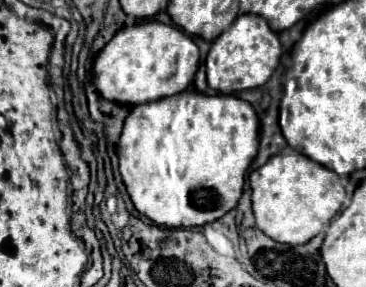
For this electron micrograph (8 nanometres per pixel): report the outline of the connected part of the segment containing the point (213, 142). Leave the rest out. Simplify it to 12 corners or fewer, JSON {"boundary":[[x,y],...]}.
{"boundary":[[234,95],[136,105],[118,143],[138,213],[232,211],[258,153]]}

